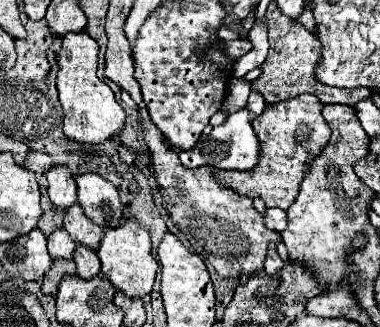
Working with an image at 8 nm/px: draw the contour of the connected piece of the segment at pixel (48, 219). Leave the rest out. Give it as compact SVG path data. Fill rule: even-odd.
M45 189L41 191L41 209L43 209L43 215L41 215L41 223L37 227L45 233L45 237L49 237L49 233L53 233L53 231L63 227L65 211L63 209L55 209L55 205L49 201Z

